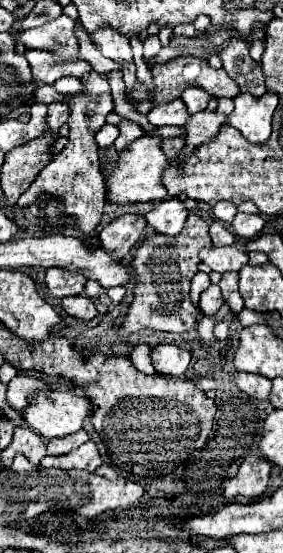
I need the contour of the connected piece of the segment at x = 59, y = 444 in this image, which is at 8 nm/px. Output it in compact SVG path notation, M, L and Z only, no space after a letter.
M78 430L76 434L70 434L64 438L52 438L52 440L48 440L48 454L50 456L62 456L62 454L68 454L70 450L82 446L84 442L88 442L86 430Z

